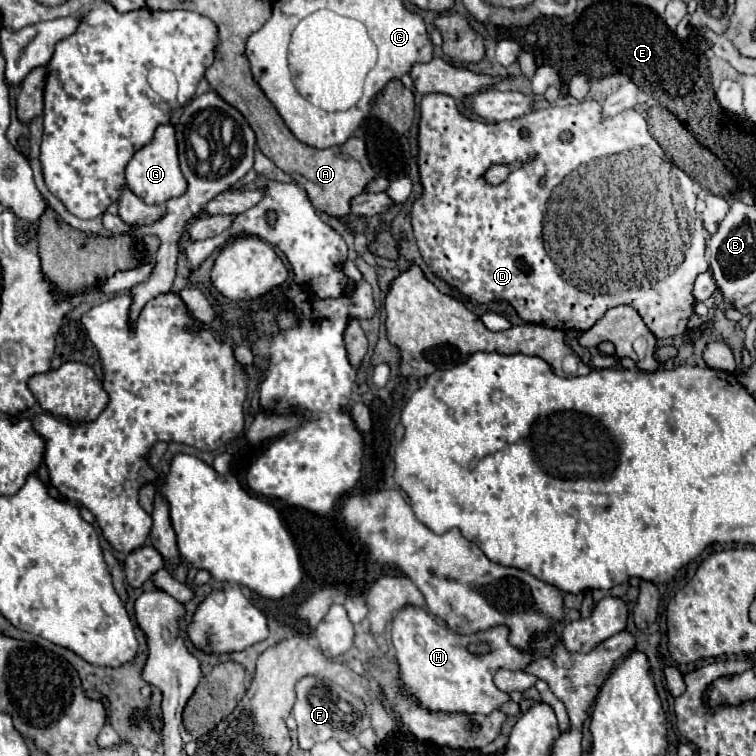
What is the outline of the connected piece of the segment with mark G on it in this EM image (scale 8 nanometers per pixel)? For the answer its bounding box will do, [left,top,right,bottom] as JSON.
[126,124,186,204]

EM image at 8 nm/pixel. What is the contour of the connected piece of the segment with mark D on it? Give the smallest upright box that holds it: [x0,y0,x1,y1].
[412,94,708,330]

